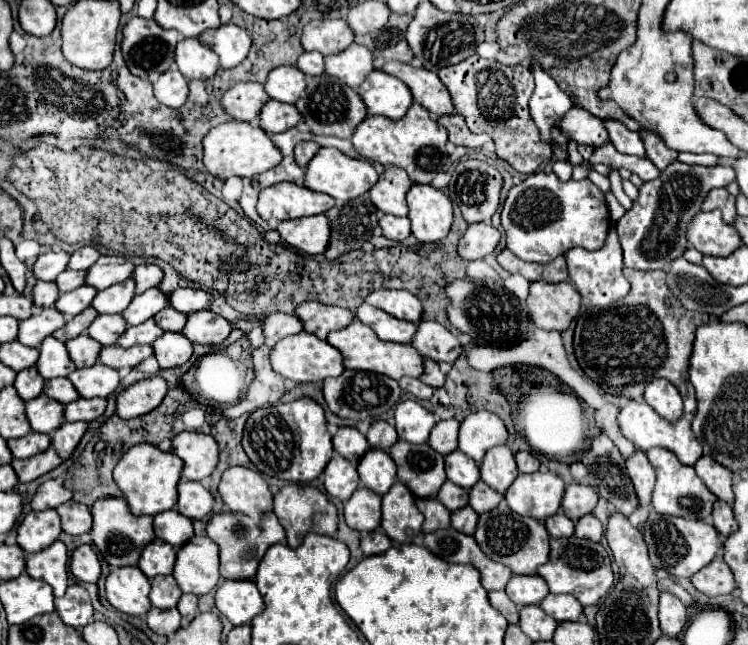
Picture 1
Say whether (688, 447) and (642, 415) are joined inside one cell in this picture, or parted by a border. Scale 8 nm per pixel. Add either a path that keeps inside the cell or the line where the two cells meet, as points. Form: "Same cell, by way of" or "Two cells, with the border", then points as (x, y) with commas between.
Same cell, by way of (661, 436)

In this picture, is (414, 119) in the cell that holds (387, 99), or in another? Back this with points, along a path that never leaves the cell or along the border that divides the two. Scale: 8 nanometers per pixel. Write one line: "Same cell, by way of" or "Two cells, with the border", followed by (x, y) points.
Two cells, with the border (368, 115), (383, 115), (388, 116), (390, 119), (398, 120), (405, 116), (407, 110), (409, 110), (411, 104), (413, 104), (414, 101)

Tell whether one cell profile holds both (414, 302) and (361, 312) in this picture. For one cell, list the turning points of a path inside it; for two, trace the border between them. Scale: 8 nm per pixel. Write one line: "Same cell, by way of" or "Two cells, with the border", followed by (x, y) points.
Two cells, with the border (365, 303), (370, 304), (375, 308), (380, 308), (381, 310), (387, 312), (387, 314), (395, 316), (395, 318), (418, 323)

